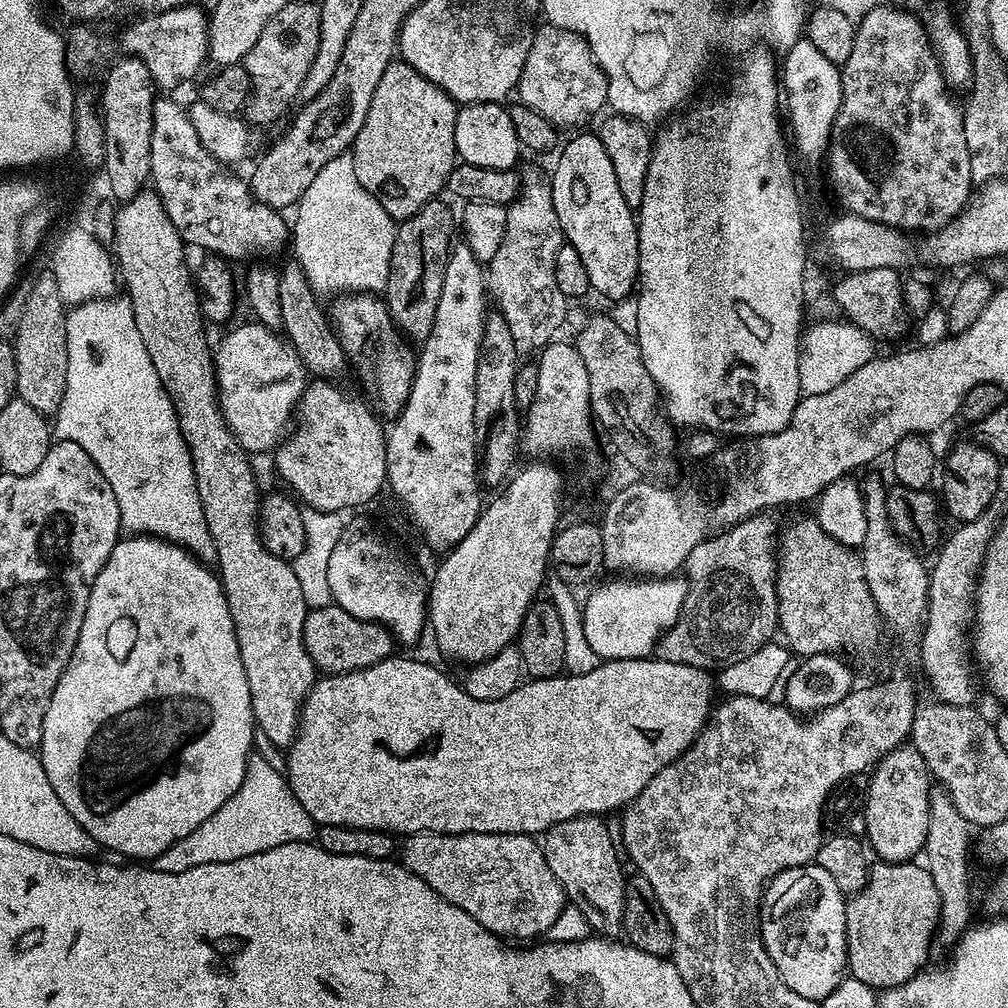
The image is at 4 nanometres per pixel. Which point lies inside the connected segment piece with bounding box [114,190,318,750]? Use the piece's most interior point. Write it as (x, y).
(268, 611)

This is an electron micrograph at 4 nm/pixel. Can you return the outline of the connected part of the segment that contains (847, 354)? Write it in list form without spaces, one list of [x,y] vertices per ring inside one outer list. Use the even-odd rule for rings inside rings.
[[[824,320],[812,329],[805,331],[802,336],[800,361],[798,362],[798,378],[800,391],[804,396],[826,394],[826,390],[834,390],[838,382],[846,382],[850,374],[854,374],[860,366],[874,359],[872,352],[873,337],[847,322],[839,324],[836,320]]]

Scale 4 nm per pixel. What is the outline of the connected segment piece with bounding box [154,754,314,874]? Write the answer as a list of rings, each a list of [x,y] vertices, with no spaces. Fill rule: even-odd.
[[[253,754],[248,758],[242,786],[238,786],[236,793],[226,798],[202,826],[190,830],[186,838],[178,838],[174,846],[162,850],[162,854],[154,858],[154,867],[166,874],[182,874],[182,870],[194,870],[194,866],[234,862],[238,858],[274,850],[274,846],[286,842],[311,841],[313,836],[310,814],[306,814],[302,802],[294,798],[287,775],[281,769],[279,772],[266,757]]]

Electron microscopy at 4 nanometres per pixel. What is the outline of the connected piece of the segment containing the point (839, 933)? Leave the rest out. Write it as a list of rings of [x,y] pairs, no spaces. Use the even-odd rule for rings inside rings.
[[[760,902],[762,942],[782,974],[782,982],[802,998],[824,1001],[846,976],[846,914],[840,916],[768,916],[768,903]]]

